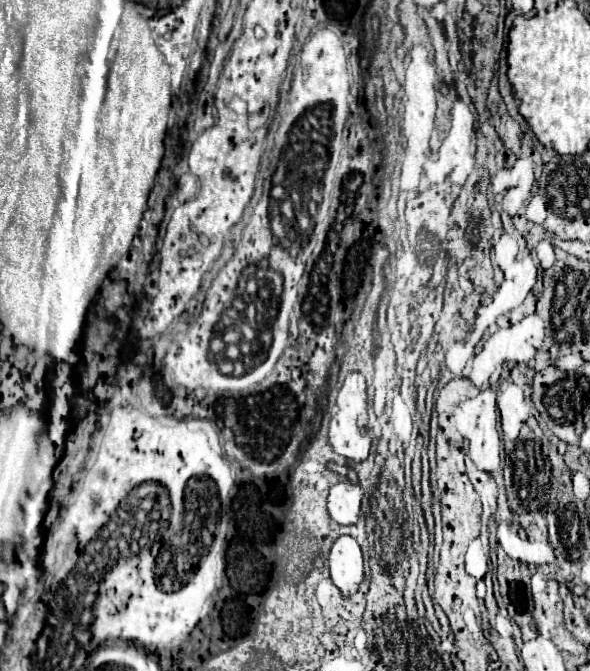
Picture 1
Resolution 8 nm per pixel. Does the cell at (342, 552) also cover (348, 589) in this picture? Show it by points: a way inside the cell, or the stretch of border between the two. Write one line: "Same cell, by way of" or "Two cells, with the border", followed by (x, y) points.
Same cell, by way of (348, 570)

